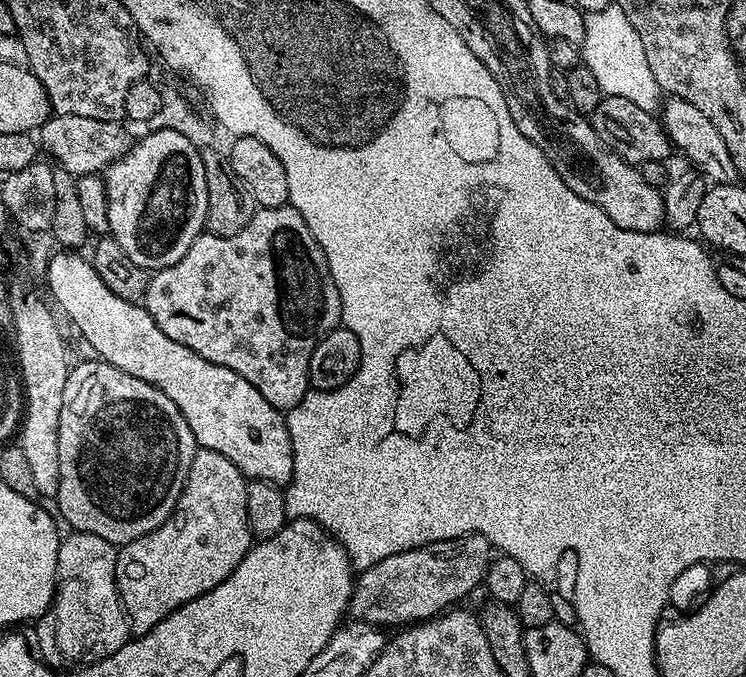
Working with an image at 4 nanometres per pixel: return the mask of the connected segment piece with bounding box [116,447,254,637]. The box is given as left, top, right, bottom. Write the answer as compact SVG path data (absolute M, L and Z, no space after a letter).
M197 447L194 462L190 462L190 474L184 483L176 509L166 522L150 534L123 545L116 553L116 589L128 615L128 627L133 637L146 634L158 626L171 612L186 602L214 590L242 562L252 547L254 537L246 518L246 490L249 481L222 454L209 448Z

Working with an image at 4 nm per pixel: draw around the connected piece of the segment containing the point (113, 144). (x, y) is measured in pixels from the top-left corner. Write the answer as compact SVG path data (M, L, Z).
M55 114L48 117L47 122L38 130L38 144L53 156L51 159L57 165L64 167L74 177L94 176L103 173L108 165L113 164L119 156L127 154L132 147L133 137L128 137L128 132L123 128L123 123L114 120L99 120L98 118L78 118L78 114Z

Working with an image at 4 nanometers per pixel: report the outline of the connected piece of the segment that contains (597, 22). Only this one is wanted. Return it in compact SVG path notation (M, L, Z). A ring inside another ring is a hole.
M609 6L585 15L582 62L596 75L605 96L630 98L637 106L642 106L642 110L651 113L661 107L662 93L654 74L650 74L642 38L638 38L638 30L634 30L630 18L626 18L620 7Z

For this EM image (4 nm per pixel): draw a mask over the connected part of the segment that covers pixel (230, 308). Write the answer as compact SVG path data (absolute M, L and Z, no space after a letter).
M291 206L257 207L255 214L233 236L215 236L207 230L169 268L161 268L149 279L142 307L154 318L166 338L174 338L194 354L234 370L270 406L287 410L298 406L310 391L310 354L328 332L341 323L340 299L332 281L320 243L310 234L310 226Z

